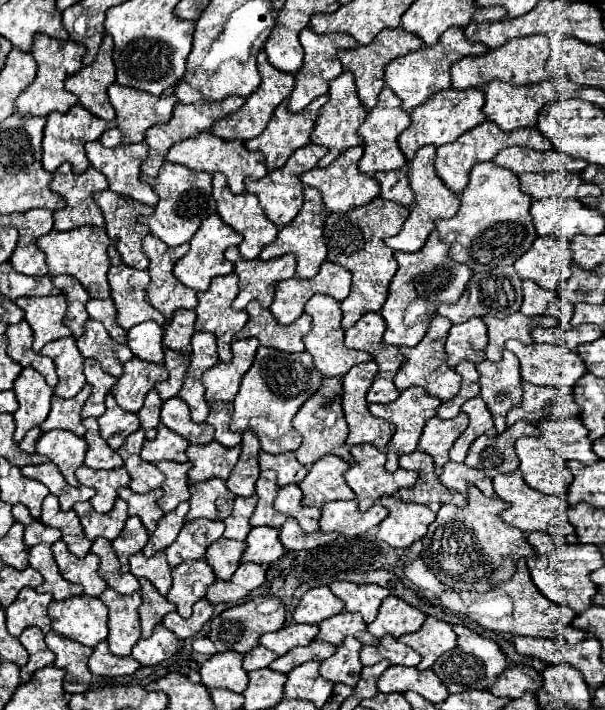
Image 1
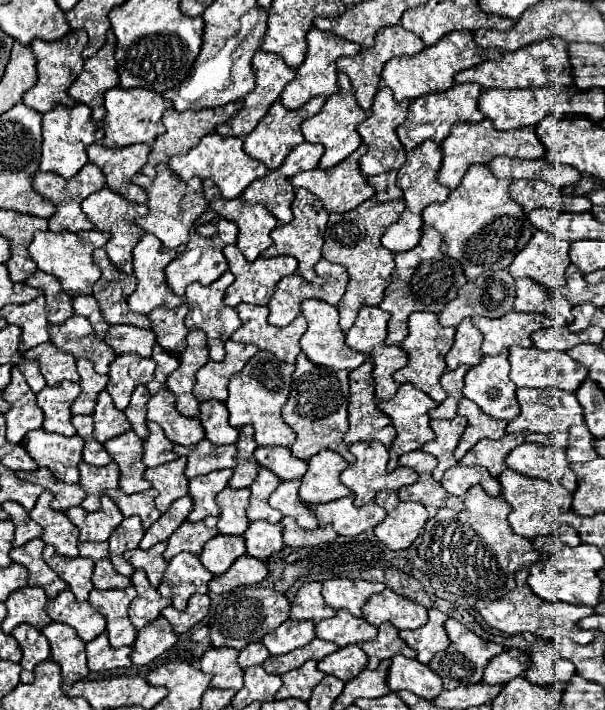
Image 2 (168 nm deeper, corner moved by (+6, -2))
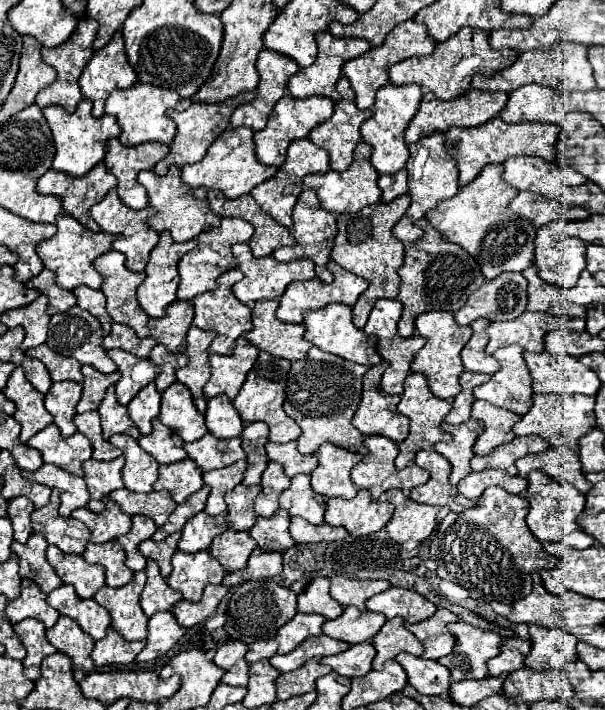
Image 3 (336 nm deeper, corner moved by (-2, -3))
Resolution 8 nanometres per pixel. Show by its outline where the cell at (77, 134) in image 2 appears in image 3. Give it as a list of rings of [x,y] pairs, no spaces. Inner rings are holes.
[[[82,99],[74,113],[66,113],[62,107],[56,107],[56,105],[46,107],[42,111],[52,129],[54,143],[56,143],[56,157],[54,157],[52,167],[56,171],[64,171],[74,177],[86,175],[94,165],[98,165],[106,155],[108,139],[120,135],[120,125],[112,115],[102,115],[100,119],[92,117],[92,101],[90,99]]]

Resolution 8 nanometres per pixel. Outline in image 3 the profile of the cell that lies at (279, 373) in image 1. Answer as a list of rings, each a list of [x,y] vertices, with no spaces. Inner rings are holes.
[[[260,351],[260,357],[256,359],[252,371],[248,373],[248,379],[244,381],[244,387],[240,389],[240,393],[234,399],[234,407],[238,409],[242,421],[244,423],[264,421],[270,427],[268,439],[274,443],[288,443],[288,441],[296,441],[300,437],[298,423],[294,423],[282,409],[288,371],[290,371],[290,363],[286,359],[278,359],[278,357],[272,357],[270,353]]]

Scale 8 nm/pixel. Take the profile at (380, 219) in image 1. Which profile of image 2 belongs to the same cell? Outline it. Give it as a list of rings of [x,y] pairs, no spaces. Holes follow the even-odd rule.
[[[374,198],[362,202],[358,208],[346,214],[330,214],[326,234],[324,234],[324,248],[322,256],[328,262],[346,266],[346,272],[350,276],[346,294],[338,302],[340,312],[340,328],[344,332],[350,330],[354,324],[358,312],[362,306],[378,306],[384,298],[384,290],[390,284],[392,270],[394,270],[394,254],[386,248],[382,248],[380,238],[386,232],[386,228],[400,218],[404,212],[404,200],[394,202],[376,202]]]

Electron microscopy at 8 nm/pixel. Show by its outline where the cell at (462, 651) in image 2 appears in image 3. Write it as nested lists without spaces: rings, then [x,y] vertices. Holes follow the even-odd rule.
[[[462,621],[448,623],[448,629],[456,637],[456,645],[450,655],[440,659],[440,663],[450,669],[452,681],[484,679],[488,675],[486,663],[500,653],[498,647],[502,637]]]

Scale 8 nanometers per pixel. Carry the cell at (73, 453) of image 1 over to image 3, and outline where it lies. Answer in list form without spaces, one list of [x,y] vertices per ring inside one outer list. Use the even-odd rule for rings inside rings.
[[[54,423],[36,433],[28,445],[42,453],[44,463],[58,465],[74,475],[82,475],[82,463],[92,457],[90,441],[82,433],[62,437]]]

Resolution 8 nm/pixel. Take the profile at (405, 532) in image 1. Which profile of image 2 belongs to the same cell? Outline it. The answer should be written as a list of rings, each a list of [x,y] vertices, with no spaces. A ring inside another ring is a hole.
[[[390,490],[378,492],[374,502],[386,510],[386,518],[374,528],[374,534],[390,550],[406,550],[428,520],[426,508],[418,502],[402,502]]]

